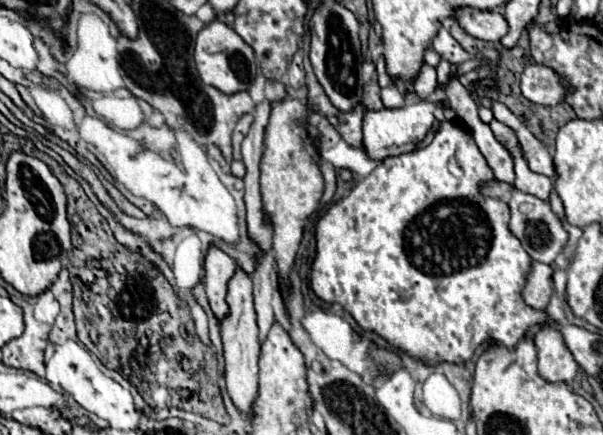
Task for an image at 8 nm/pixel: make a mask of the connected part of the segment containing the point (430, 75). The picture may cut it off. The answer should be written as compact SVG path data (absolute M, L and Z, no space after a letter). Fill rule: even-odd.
M424 65L418 77L414 79L414 91L422 99L430 99L438 93L438 81L436 81L436 69L430 65Z

